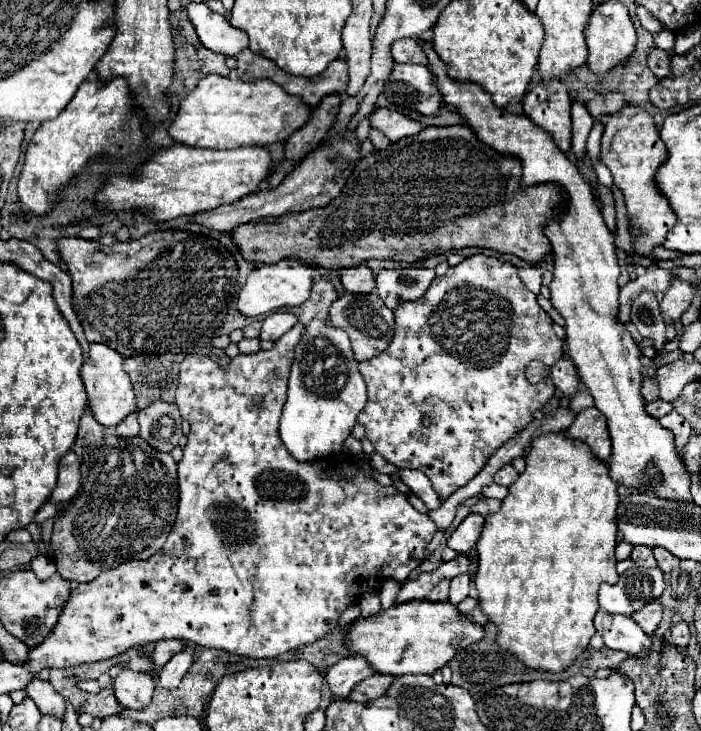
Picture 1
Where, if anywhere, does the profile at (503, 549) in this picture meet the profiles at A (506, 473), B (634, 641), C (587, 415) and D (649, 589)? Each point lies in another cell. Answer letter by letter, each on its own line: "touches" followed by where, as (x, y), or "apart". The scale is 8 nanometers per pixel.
A: touches (514, 481)
B: touches (593, 620)
C: touches (587, 445)
D: touches (599, 588)

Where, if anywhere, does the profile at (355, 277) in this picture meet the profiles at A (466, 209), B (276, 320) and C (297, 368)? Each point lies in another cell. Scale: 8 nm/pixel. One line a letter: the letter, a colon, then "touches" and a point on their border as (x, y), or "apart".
A: touches (351, 266)
B: apart
C: apart

